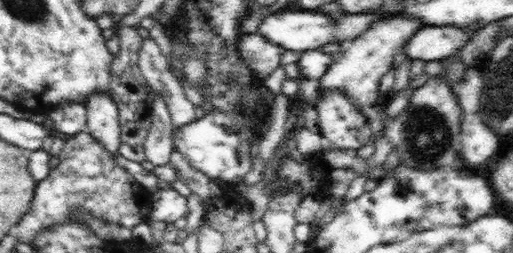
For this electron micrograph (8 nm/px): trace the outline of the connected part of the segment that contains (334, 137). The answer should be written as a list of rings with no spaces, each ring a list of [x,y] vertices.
[[[321,90],[315,99],[315,111],[322,135],[338,150],[357,152],[369,143],[372,132],[365,114],[356,109],[339,90]]]

